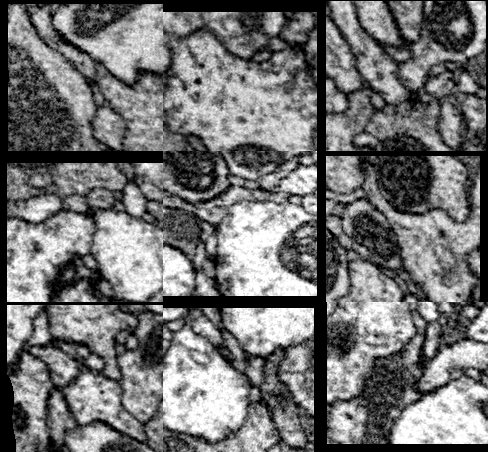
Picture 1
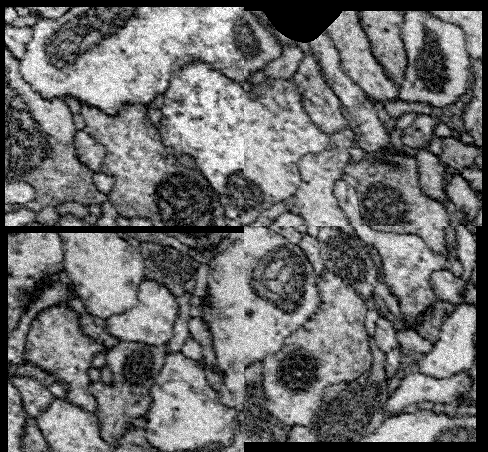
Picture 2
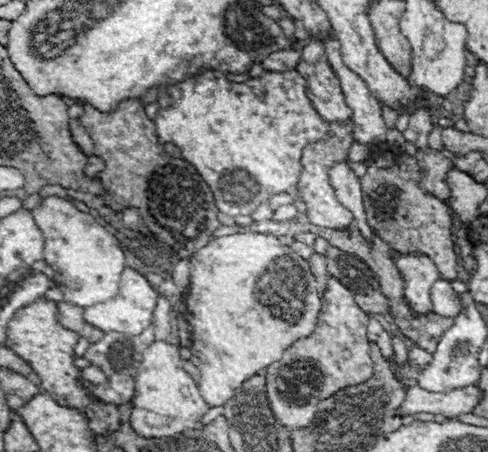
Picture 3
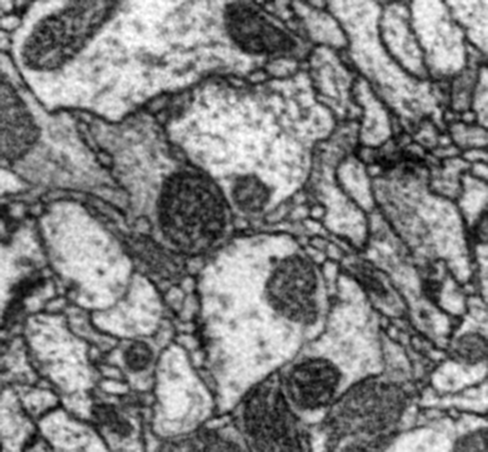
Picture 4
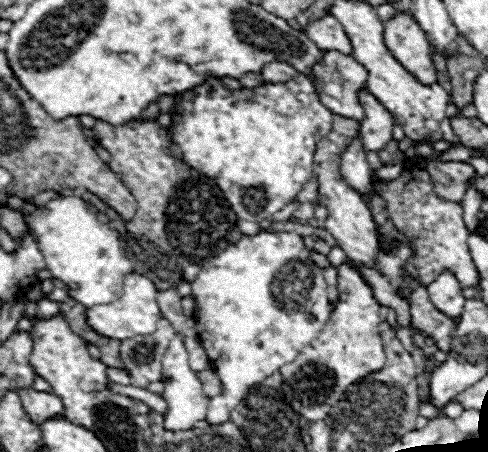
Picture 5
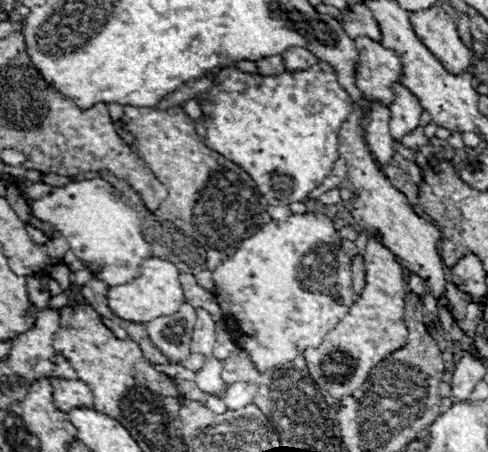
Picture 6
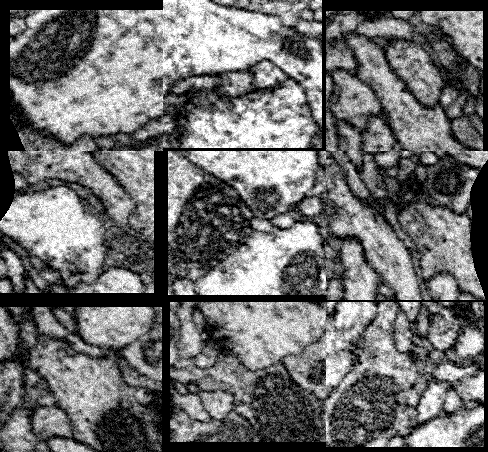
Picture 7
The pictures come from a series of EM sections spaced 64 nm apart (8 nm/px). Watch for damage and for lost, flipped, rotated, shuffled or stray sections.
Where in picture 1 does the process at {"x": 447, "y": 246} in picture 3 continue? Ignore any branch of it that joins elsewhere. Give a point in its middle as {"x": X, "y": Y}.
{"x": 413, "y": 174}

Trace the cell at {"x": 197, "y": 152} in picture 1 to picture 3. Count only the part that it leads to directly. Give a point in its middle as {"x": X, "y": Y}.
{"x": 177, "y": 205}

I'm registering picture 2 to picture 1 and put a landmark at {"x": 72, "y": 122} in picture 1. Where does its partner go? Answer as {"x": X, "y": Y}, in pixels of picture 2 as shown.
{"x": 48, "y": 144}

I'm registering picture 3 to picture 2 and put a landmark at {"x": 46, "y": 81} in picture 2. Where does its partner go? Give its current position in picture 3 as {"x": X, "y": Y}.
{"x": 36, "y": 69}

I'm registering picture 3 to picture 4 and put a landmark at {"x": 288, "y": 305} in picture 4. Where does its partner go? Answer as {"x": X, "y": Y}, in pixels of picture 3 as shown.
{"x": 277, "y": 304}

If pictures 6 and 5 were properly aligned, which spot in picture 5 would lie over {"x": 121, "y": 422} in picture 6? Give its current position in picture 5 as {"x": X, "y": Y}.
{"x": 96, "y": 439}

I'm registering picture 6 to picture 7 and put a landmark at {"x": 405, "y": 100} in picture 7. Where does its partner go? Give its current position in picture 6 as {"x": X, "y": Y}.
{"x": 435, "y": 72}

